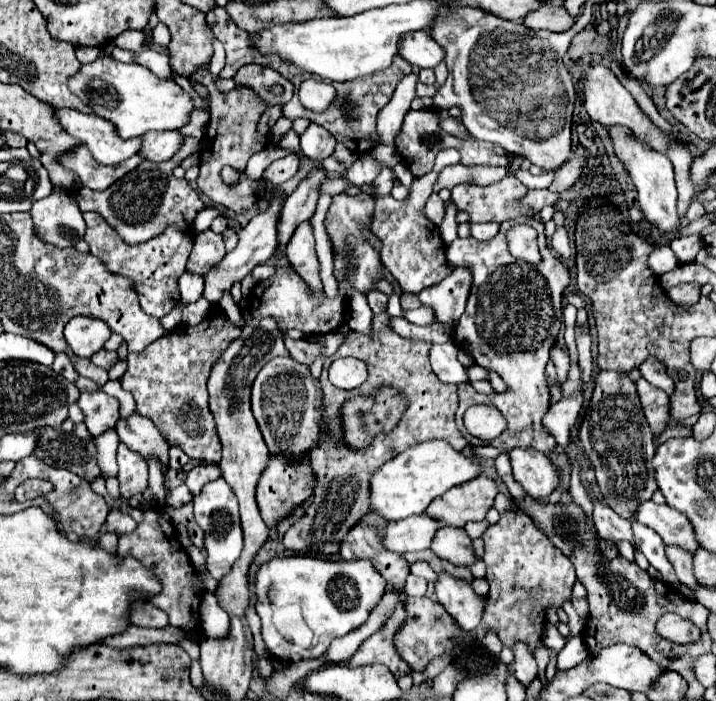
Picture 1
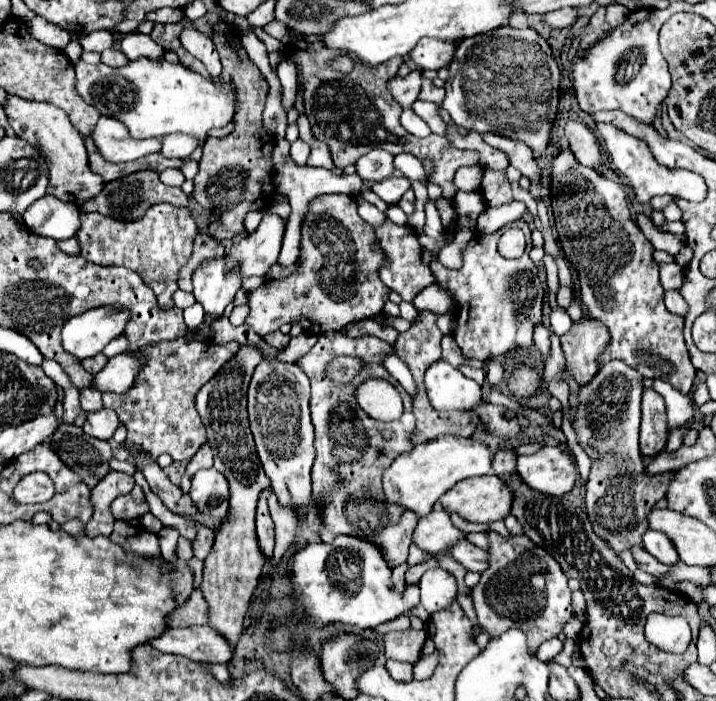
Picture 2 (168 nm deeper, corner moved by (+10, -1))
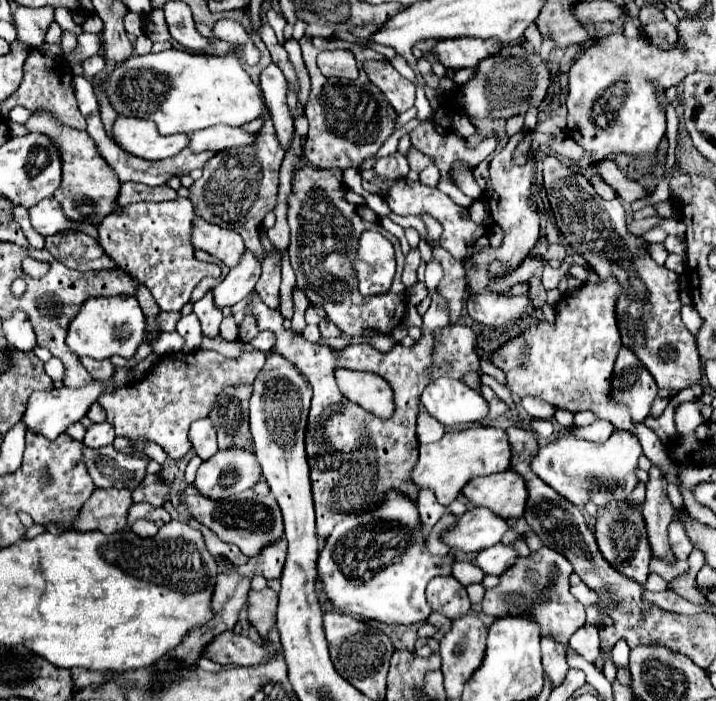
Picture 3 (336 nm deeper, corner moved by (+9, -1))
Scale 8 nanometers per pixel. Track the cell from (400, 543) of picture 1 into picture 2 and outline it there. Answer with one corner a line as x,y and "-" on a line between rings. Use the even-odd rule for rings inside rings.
439,506
433,508
433,514
419,518
419,522
413,530
413,542
421,550
425,550
433,556
447,550
461,538
465,538
465,534
451,524
449,514
445,510
441,510

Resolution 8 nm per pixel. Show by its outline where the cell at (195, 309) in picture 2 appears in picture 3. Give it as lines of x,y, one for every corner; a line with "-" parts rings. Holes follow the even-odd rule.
188,314
188,316
182,316
178,320
178,326
176,326
176,332
184,338
184,348
182,352
188,354
190,350
200,350
200,340
202,340
202,330
200,330
200,322
196,318
196,314

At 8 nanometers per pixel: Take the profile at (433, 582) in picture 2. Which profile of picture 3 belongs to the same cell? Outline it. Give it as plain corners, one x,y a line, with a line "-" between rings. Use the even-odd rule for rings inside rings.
454,576
434,578
426,588
426,598
434,612
444,614
450,620
456,620
470,612
466,588

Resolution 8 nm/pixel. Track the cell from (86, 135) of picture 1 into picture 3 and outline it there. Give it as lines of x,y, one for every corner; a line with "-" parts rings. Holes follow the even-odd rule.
120,116
114,124
114,136
120,148
148,160
162,160
176,156
190,144
188,134
172,134
172,136
158,134
154,122
146,118

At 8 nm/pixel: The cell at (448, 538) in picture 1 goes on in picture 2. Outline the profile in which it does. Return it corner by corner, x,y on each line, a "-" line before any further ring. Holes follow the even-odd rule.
461,540
457,542
457,546
449,548
447,552
453,560
457,560
461,566
465,566
471,572
483,572
487,568
487,552
477,548
475,544

